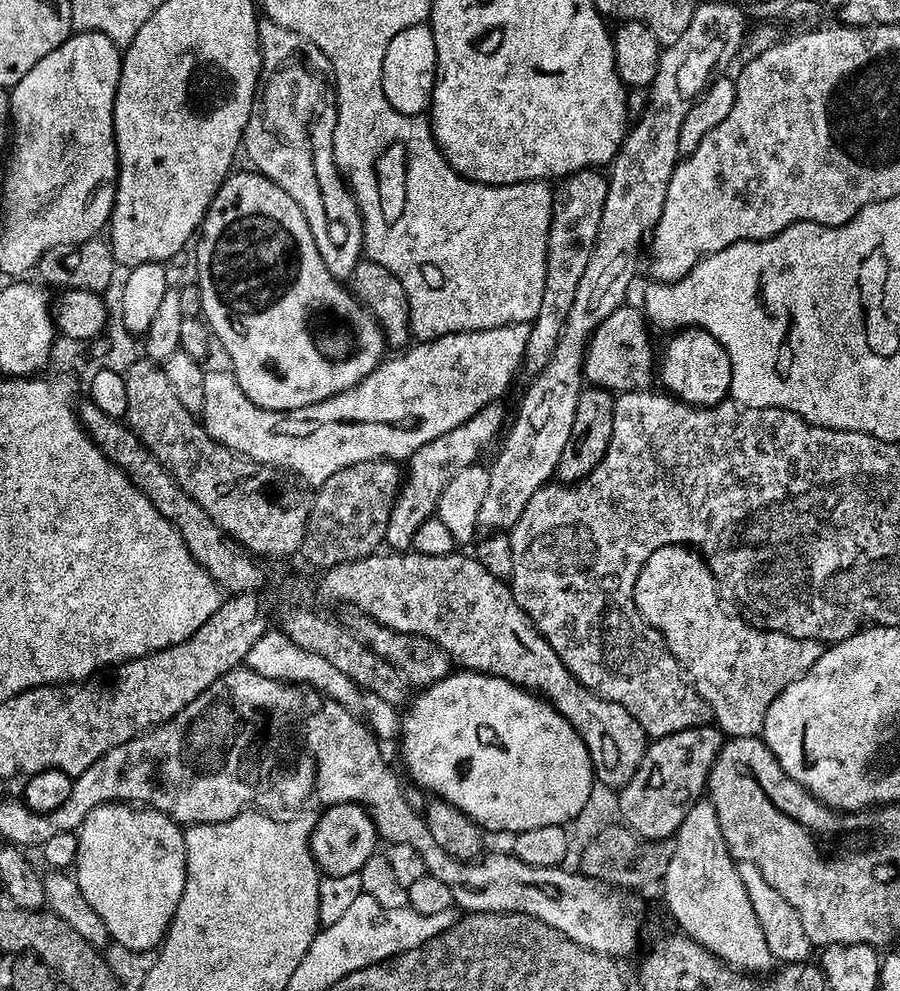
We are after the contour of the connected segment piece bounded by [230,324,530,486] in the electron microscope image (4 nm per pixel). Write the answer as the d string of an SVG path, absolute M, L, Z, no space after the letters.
M507 324L490 330L455 332L440 336L437 340L416 342L399 354L381 360L376 371L377 377L380 376L380 392L376 392L372 382L359 380L350 386L350 390L334 394L334 398L326 398L314 406L302 406L289 412L266 410L250 402L246 394L234 396L230 400L240 422L244 422L242 428L246 430L246 444L276 444L276 460L284 460L283 471L309 485L319 486L326 482L326 478L330 478L330 474L338 474L338 470L368 459L379 457L381 460L407 461L414 450L418 450L418 446L426 446L430 438L438 438L440 432L449 432L454 430L454 426L462 426L462 422L474 418L474 414L488 404L497 403L501 399L500 395L511 386L516 371L521 371L526 338L529 336L530 324Z

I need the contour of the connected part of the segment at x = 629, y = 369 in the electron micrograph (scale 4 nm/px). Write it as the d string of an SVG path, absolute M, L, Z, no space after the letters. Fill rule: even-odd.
M621 306L592 332L584 354L584 379L589 385L608 389L613 394L648 390L658 372L658 352L652 349L649 321L639 307Z

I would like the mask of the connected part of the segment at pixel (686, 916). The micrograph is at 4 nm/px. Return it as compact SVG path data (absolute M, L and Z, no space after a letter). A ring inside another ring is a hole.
M702 798L697 804L690 806L690 814L682 818L682 826L676 832L674 841L673 858L670 859L670 866L667 867L662 879L662 887L664 886L664 904L668 907L673 922L680 927L677 929L738 972L767 973L774 964L770 946L766 946L762 926L758 926L754 906L750 906L746 886L742 886L742 878L736 869L737 861L728 853L726 838L722 838L722 826L718 826L718 814L714 814L711 800Z

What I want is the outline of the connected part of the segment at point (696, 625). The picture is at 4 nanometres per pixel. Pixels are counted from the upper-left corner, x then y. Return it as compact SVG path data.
M667 544L654 550L654 554L646 558L634 582L632 595L641 621L658 630L661 640L666 642L672 657L690 681L695 695L708 704L715 727L728 738L760 736L766 722L766 710L770 710L774 698L778 698L778 694L782 694L790 682L802 678L802 674L806 674L814 662L818 662L822 644L818 640L799 640L781 632L755 628L743 615L731 616L720 605L720 596L721 589L716 583L715 574L708 569L707 560L699 551L683 544Z

